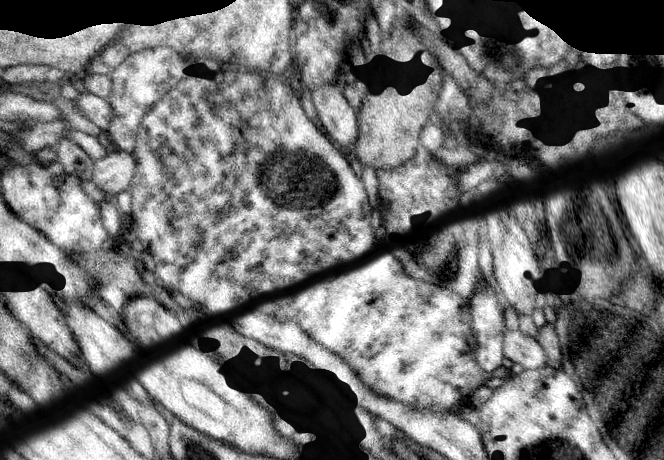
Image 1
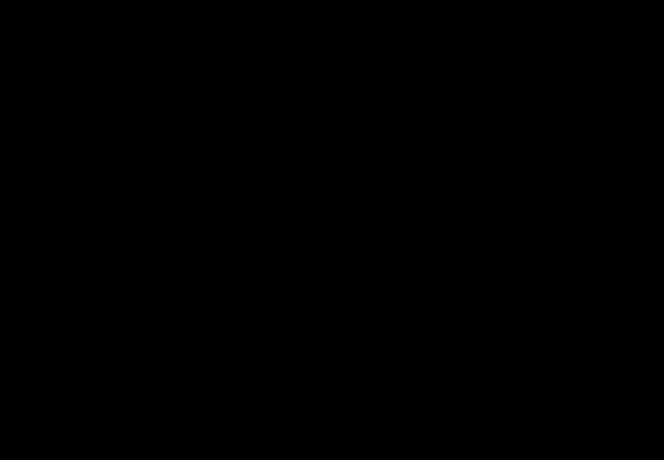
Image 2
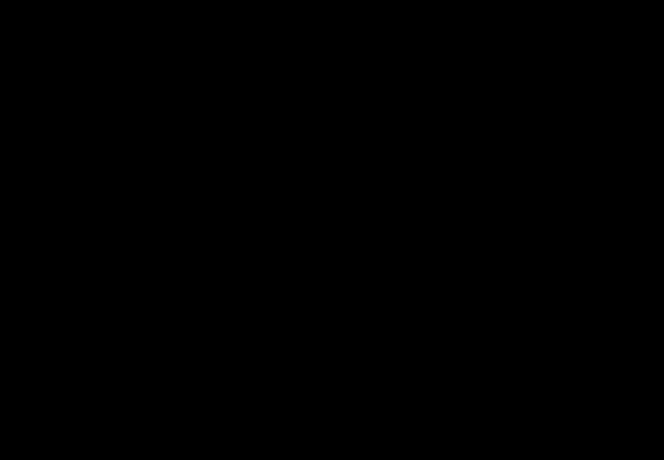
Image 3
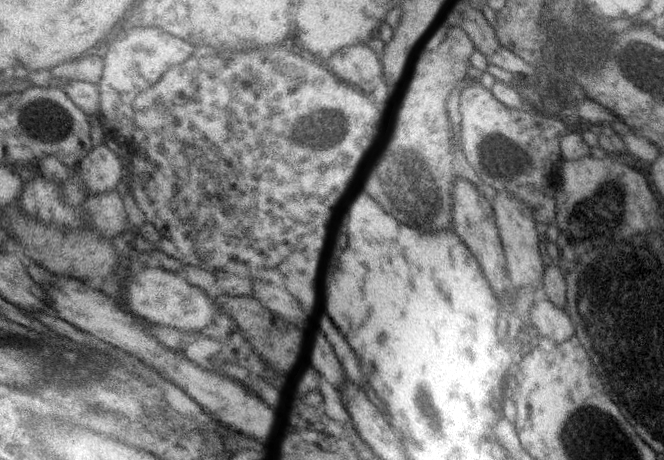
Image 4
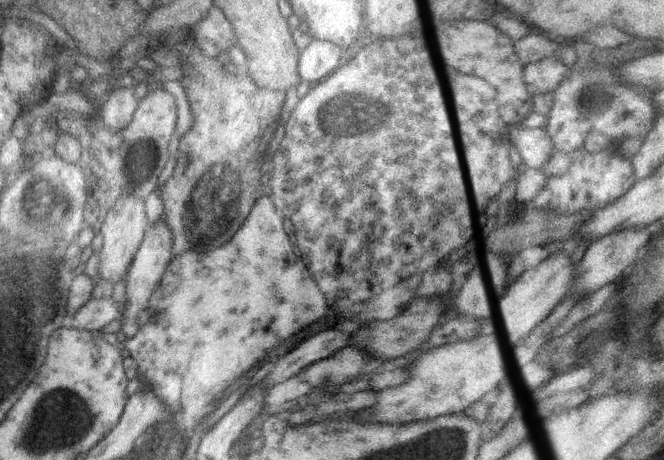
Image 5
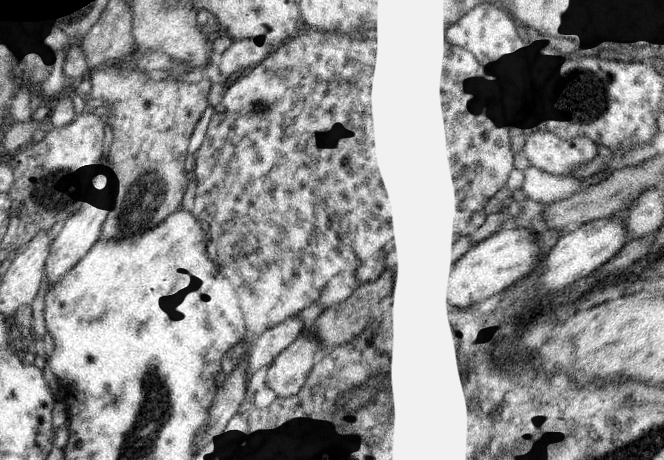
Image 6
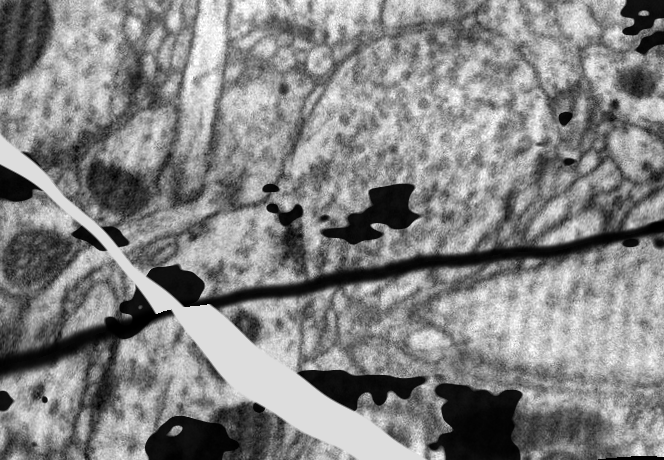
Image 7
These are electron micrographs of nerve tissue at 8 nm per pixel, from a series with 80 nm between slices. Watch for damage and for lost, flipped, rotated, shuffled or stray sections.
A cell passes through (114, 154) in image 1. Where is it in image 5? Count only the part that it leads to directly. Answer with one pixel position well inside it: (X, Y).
(533, 146)

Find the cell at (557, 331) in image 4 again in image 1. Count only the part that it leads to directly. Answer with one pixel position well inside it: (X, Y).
(521, 350)

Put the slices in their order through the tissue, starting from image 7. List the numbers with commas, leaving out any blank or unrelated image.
7, 6, 4, 5, 1

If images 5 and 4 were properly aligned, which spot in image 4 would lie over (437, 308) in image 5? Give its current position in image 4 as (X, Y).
(245, 313)

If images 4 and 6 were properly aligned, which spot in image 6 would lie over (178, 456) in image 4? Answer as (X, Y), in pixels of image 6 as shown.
(484, 443)

